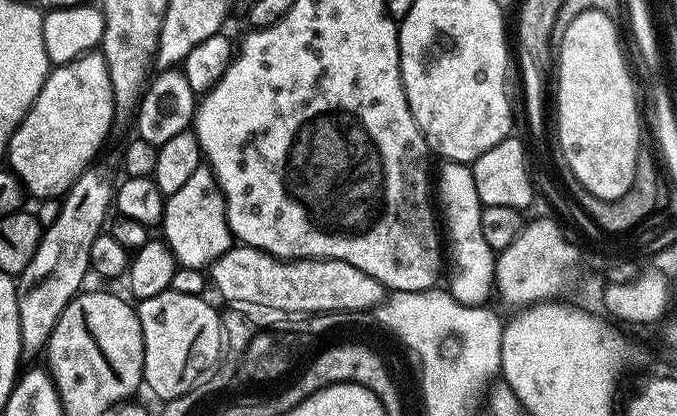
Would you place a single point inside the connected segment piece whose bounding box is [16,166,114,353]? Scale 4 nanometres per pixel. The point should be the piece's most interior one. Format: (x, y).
(56, 274)

